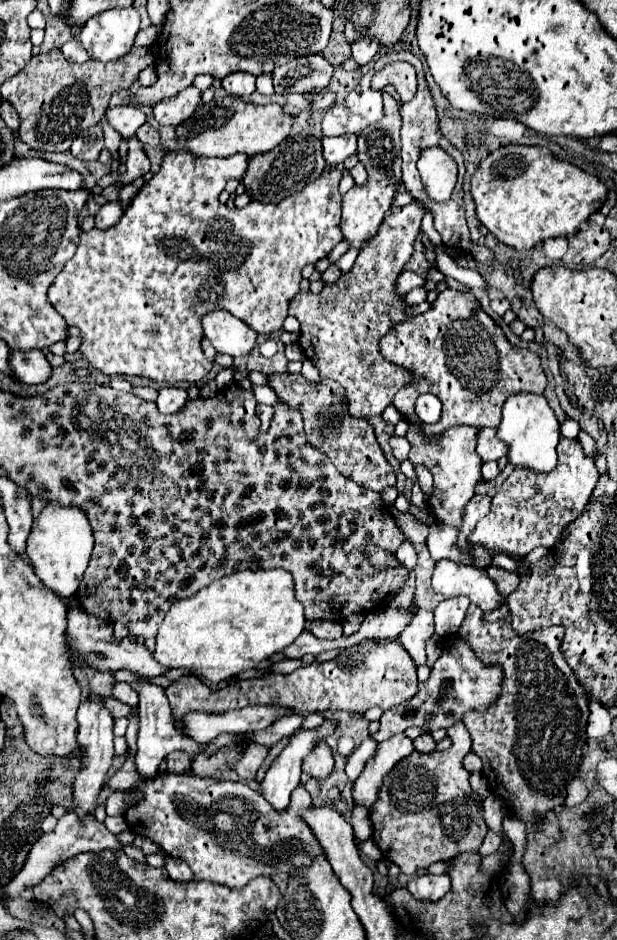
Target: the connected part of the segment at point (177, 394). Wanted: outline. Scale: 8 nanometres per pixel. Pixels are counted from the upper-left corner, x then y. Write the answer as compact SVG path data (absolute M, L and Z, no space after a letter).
M161 388L159 390L159 398L157 398L157 408L163 414L175 414L179 412L187 402L187 390L185 388Z

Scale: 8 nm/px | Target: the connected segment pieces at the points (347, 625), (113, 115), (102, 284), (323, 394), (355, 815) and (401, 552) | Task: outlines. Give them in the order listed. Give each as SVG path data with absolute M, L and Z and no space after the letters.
M361 612L361 616L349 616L349 618L343 622L343 634L345 634L345 636L355 634L355 632L359 630L359 626L361 626L365 614L367 614L367 612Z
M127 104L127 106L109 108L105 116L107 116L109 124L121 134L121 145L118 148L119 157L127 157L129 138L135 134L135 130L137 130L141 124L145 124L145 114L141 112L139 106Z
M163 148L163 162L161 162L161 170L141 188L141 192L133 198L133 202L129 204L129 208L123 212L119 224L111 230L89 230L89 232L81 232L79 234L79 246L75 256L65 264L65 268L57 274L55 282L51 284L47 296L51 306L67 320L69 326L77 326L81 330L81 352L83 352L83 360L107 374L107 376L145 376L151 378L159 384L175 384L175 382L189 382L195 384L199 380L203 380L209 370L213 368L213 362L209 358L205 358L203 350L201 350L201 338L203 338L203 328L201 328L201 316L205 312L211 310L229 310L233 316L237 316L239 320L245 320L249 324L249 328L253 328L257 334L271 334L283 328L283 320L287 318L287 310L289 310L289 302L297 296L299 292L299 284L301 284L301 270L305 264L315 264L321 258L327 258L331 254L331 250L343 240L343 232L341 232L341 194L339 194L339 180L343 178L343 172L337 168L327 168L315 182L307 184L303 190L299 190L297 194L292 194L289 198L283 198L283 202L279 204L263 204L263 202L249 202L245 208L241 210L231 210L223 204L219 204L219 194L223 192L225 184L231 178L241 178L247 170L247 156L243 154L235 154L231 158L205 158L205 156L191 156L191 152L183 152L183 148L179 150L167 150Z
M283 372L267 376L267 386L279 396L279 400L301 412L309 444L327 454L327 458L345 478L375 492L396 485L395 473L383 456L373 426L365 418L351 418L351 414L347 412L347 396L335 380L309 382L301 374Z
M353 804L353 812L351 812L351 826L355 832L355 838L359 840L367 840L373 834L371 828L371 820L369 820L369 810L361 804Z
M407 540L403 542L403 546L399 546L399 550L395 552L397 560L407 568L407 570L413 570L415 568L415 560L417 560L417 554L415 554L415 548L413 544Z

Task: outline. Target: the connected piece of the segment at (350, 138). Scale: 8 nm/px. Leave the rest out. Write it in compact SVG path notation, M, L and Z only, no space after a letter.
M355 134L323 138L323 156L325 156L327 164L341 164L347 156L355 154L355 150L357 150Z

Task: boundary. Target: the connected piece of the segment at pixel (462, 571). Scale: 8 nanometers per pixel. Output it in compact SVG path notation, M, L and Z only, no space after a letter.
M453 560L437 562L433 590L445 598L467 596L473 604L483 608L483 612L491 612L505 604L505 596L497 590L495 582L487 576L485 570L455 564Z

